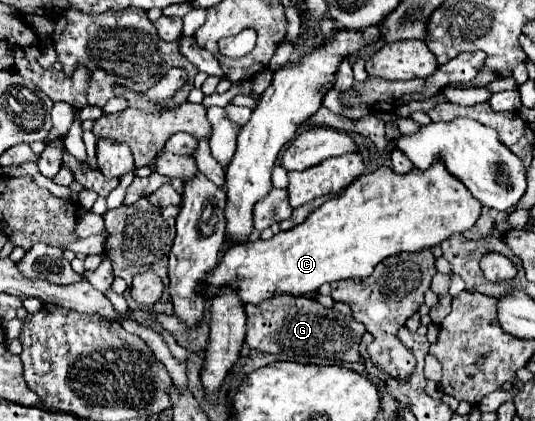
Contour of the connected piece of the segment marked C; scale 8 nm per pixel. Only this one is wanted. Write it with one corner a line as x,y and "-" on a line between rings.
434,160
434,164
428,170
414,168
408,174
396,174
390,166
380,166
376,172
356,178
336,198
326,200
310,214
306,222
298,224
296,228
278,232
270,240
246,242
226,250
222,260
206,280
208,294
214,296
218,294
220,286
228,284
230,280
240,280
238,284
240,300
244,304
246,302
260,304
262,300
278,292
302,296
306,292
316,292
326,282
336,282
346,278
368,278
374,266
382,262
386,256
398,252
420,252
424,248
440,246
452,234
462,234
470,230
476,224
480,210
482,204
470,194
470,190
466,190
466,186
456,176
448,172
442,160

